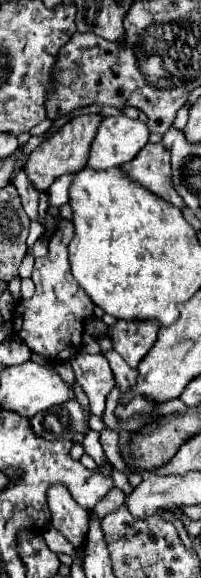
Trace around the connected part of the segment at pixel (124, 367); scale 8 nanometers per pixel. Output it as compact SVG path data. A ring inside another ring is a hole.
M111 349L111 351L105 351L103 355L107 357L109 367L111 367L111 371L113 371L113 377L115 377L115 381L117 381L117 385L119 385L121 391L125 391L129 385L135 385L137 369L129 367L129 365L121 359L121 355L117 355L117 351L113 351L113 349Z

